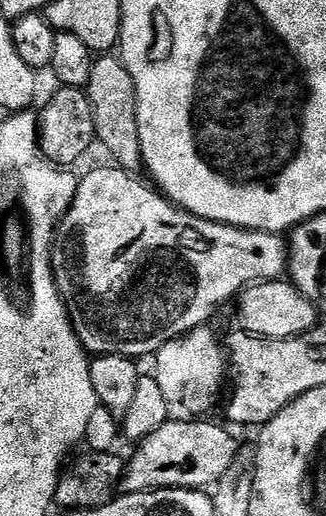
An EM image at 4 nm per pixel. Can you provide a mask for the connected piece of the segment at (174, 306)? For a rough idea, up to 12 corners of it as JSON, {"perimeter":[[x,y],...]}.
{"perimeter":[[118,165],[61,223],[88,355],[142,360],[288,273],[280,235]]}

